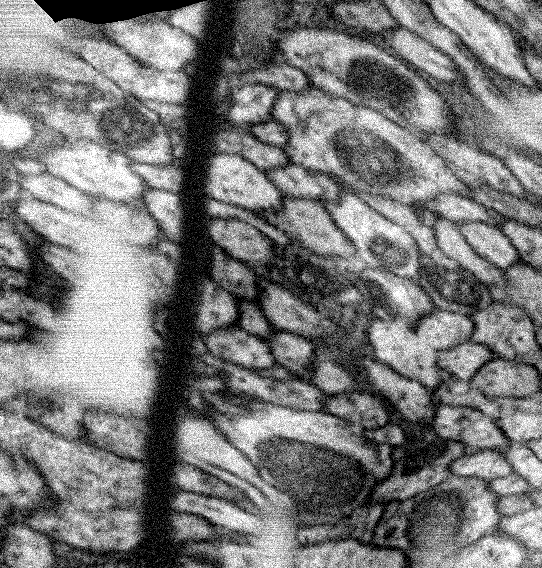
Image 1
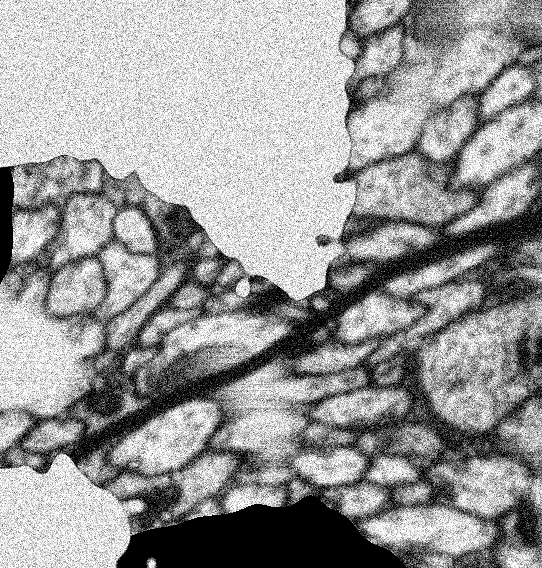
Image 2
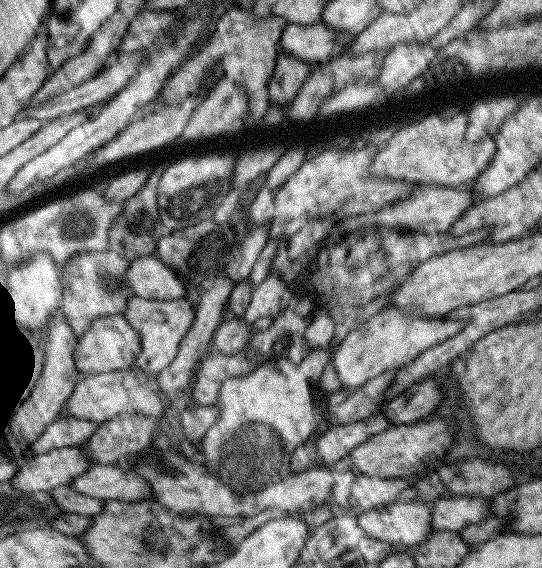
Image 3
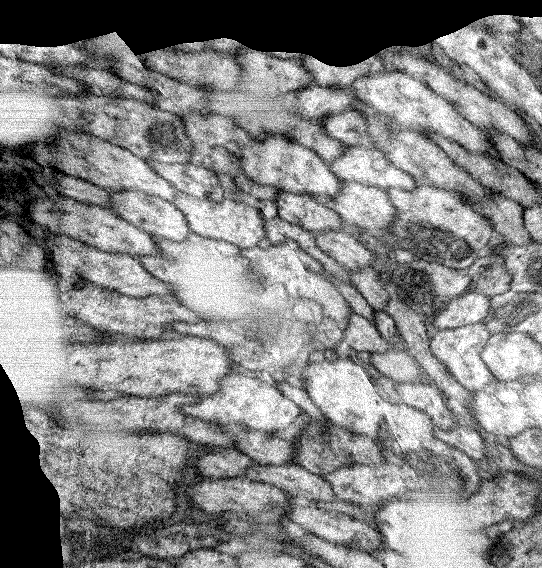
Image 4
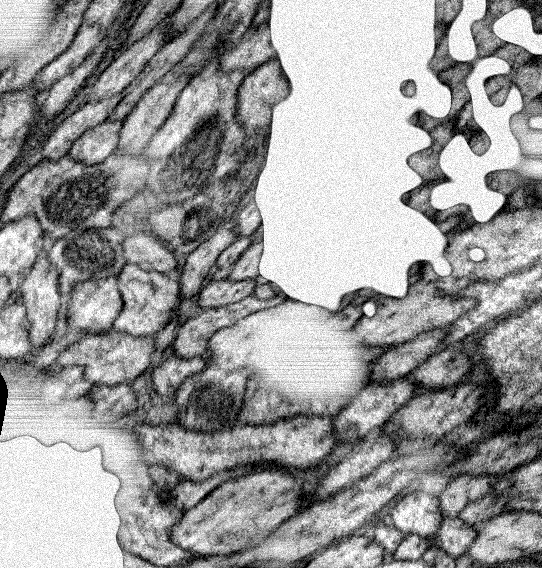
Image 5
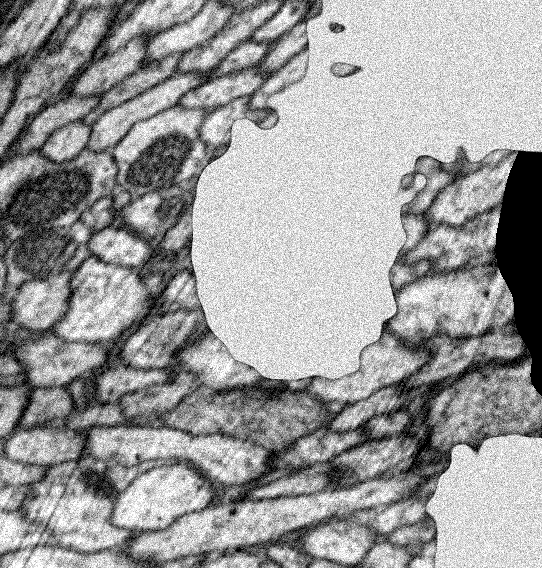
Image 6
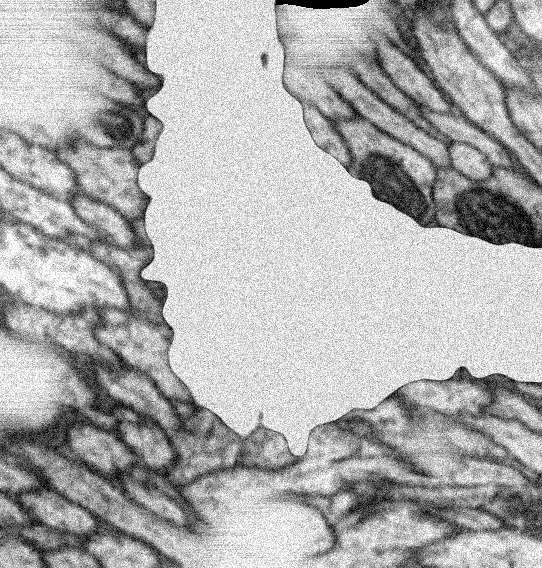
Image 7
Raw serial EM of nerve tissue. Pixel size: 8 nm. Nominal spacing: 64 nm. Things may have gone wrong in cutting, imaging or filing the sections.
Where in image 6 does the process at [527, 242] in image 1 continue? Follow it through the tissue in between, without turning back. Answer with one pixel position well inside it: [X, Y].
[70, 110]

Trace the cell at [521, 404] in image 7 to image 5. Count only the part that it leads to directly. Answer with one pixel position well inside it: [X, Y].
[67, 384]

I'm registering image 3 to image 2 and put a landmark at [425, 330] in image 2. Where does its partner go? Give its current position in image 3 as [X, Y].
[447, 359]

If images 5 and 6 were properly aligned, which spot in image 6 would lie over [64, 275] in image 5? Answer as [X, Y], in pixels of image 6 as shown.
[9, 274]

